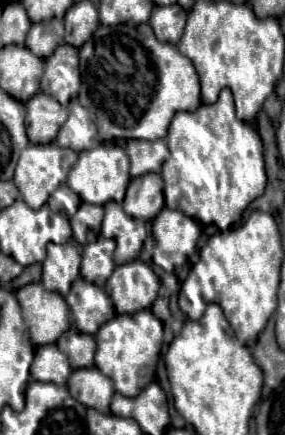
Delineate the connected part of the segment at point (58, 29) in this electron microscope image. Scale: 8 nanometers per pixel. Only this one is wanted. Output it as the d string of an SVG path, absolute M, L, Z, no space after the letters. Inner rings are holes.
M48 20L32 24L26 36L26 48L36 54L38 58L48 58L56 46L64 42L64 22L62 20Z

